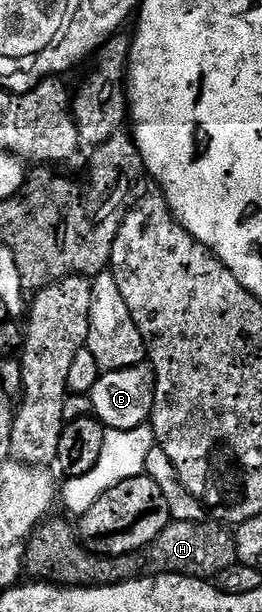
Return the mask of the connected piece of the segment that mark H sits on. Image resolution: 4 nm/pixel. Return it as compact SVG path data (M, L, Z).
M48 518L31 532L25 543L25 571L32 580L47 581L61 587L112 587L118 583L128 583L152 575L192 575L197 581L211 581L225 569L236 562L235 536L226 526L215 521L202 523L171 524L141 551L124 555L95 555L88 551L79 540L79 533L74 522L66 523L63 519Z

